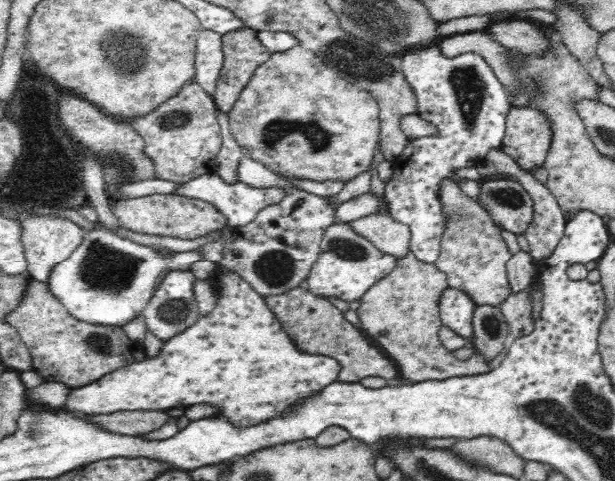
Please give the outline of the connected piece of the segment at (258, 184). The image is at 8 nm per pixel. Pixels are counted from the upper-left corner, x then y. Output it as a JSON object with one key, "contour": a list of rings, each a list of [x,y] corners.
{"contour":[[[250,156],[240,160],[240,182],[252,186],[252,188],[286,188],[286,192],[294,192],[298,188],[290,186],[284,178],[276,176],[272,170],[268,170],[264,164],[252,160]]]}

